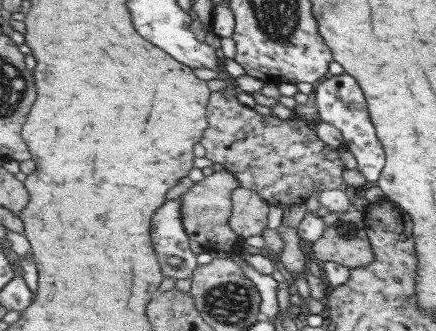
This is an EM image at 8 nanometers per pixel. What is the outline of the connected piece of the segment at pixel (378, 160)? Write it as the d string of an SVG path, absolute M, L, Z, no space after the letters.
M347 73L333 75L319 83L316 88L315 106L323 122L336 125L349 150L356 158L356 169L369 181L378 181L386 166L386 150L379 140L378 131L372 121L368 102L358 80Z

